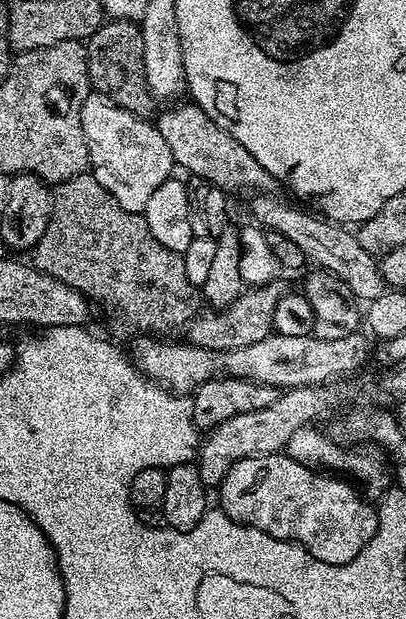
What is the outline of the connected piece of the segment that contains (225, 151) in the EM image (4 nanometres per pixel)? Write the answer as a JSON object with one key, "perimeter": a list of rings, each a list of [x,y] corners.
{"perimeter":[[[181,102],[170,108],[173,108],[170,112],[163,113],[161,117],[158,115],[155,123],[159,134],[163,134],[163,142],[167,142],[171,150],[174,165],[181,167],[182,164],[191,175],[197,176],[193,178],[206,184],[214,184],[229,194],[233,194],[236,188],[254,188],[252,191],[257,194],[274,191],[273,176],[267,174],[267,170],[263,170],[259,162],[255,162],[251,150],[247,150],[243,142],[235,142],[235,138],[231,138],[227,130],[215,126],[215,122],[207,118],[207,114],[199,105]]]}

